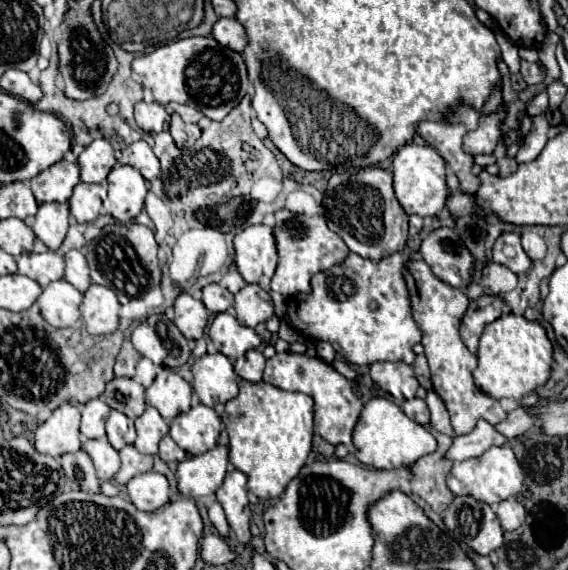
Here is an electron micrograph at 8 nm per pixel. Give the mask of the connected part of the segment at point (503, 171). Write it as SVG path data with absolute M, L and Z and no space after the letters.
M498 143L498 147L496 147L496 151L494 151L494 155L496 155L496 159L498 159L498 165L500 165L500 175L510 175L510 173L514 173L516 171L516 161L514 159L510 159L510 157L506 157L506 153L504 153L506 149L504 149L504 145L502 143Z

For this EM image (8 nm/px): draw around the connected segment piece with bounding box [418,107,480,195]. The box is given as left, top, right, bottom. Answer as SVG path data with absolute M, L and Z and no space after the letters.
M458 107L446 121L424 121L418 125L418 135L430 143L446 159L448 167L460 181L460 189L474 195L480 187L480 179L470 173L474 159L462 151L462 137L468 129L476 129L480 113L470 107Z

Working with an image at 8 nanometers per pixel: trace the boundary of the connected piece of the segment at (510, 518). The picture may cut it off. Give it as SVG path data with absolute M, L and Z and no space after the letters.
M516 499L500 501L500 503L494 507L494 513L498 515L504 531L514 531L514 529L518 529L518 527L524 523L524 517L526 517L524 505L518 503Z

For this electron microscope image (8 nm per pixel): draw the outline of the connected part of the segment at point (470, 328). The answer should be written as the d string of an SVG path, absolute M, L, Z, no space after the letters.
M482 295L478 299L472 299L468 305L466 315L462 317L462 325L460 325L460 337L464 341L464 345L476 353L478 349L478 339L484 331L484 327L492 321L496 321L502 315L504 309L504 299L500 295Z

